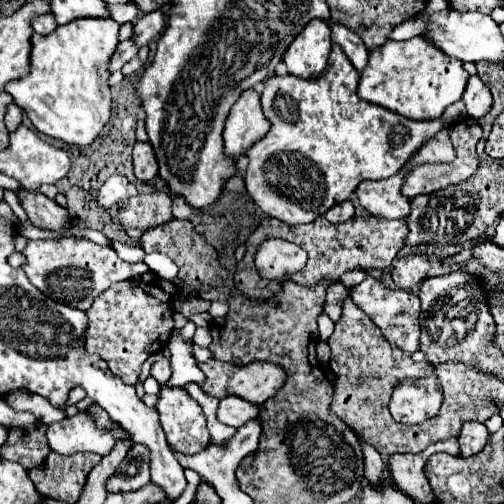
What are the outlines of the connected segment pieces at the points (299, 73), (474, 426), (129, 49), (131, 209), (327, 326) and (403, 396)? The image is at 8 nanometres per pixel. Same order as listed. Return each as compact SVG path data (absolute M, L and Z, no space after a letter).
M312 19L284 53L288 73L302 79L318 77L326 67L330 49L332 41L328 23Z
M466 421L460 429L458 441L460 441L460 455L470 457L476 455L484 449L486 445L486 437L488 437L488 429L484 423L478 421Z
M130 39L130 41L122 41L118 47L116 47L116 53L112 55L110 59L110 71L116 71L116 69L122 69L124 63L128 63L130 59L134 59L138 55L138 45Z
M162 191L134 195L122 203L122 207L118 211L118 219L124 227L124 231L132 239L138 241L144 231L152 229L154 225L168 223L170 219L174 219L170 209L172 209L172 199L170 199L170 195L166 195Z
M322 311L318 315L318 331L320 331L320 339L322 341L328 341L328 337L332 335L332 329L334 329L334 321Z
M435 375L404 379L392 393L390 413L400 423L422 423L438 413L442 399L442 388Z

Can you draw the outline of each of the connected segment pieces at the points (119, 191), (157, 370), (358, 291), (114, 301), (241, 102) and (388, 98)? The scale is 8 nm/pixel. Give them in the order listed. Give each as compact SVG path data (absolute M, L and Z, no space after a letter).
M112 175L100 187L96 201L100 209L110 209L114 205L120 205L126 197L128 197L128 179L122 175Z
M160 357L152 369L150 369L150 375L158 381L158 383L164 383L172 377L172 367L170 367L170 359L168 357Z
M366 277L360 285L350 289L352 301L372 317L372 321L382 329L384 337L396 345L400 351L412 355L420 349L420 299L418 295L404 291L404 289L384 289L374 277Z
M120 281L100 293L86 311L90 325L86 331L88 353L98 353L126 385L138 381L142 363L156 351L164 349L174 331L174 311L167 303L144 293L136 281Z
M250 89L240 95L240 99L232 105L226 127L224 127L224 155L232 161L238 161L240 153L246 153L264 133L268 133L270 121L264 117L260 107L260 95Z
M416 35L408 41L386 41L380 49L370 51L368 65L360 73L358 95L408 119L432 121L462 97L468 77L462 61L444 55L424 35Z

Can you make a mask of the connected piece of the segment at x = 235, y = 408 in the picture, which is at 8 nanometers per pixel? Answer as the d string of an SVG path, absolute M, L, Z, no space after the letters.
M226 395L220 399L218 405L218 421L230 427L242 427L246 421L254 419L254 415L260 413L260 405L248 403L236 395Z

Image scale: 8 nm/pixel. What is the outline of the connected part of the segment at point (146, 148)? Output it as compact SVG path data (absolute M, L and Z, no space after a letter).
M136 141L134 145L134 173L140 181L146 183L158 175L158 161L148 141Z

